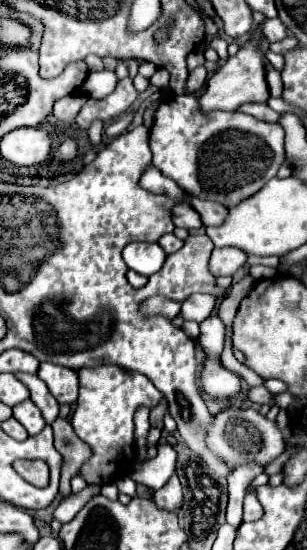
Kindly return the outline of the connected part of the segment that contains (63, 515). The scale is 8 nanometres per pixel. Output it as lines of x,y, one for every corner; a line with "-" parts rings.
86,486
84,490
80,490
80,492
76,492
76,494
72,492
72,494
66,496
66,498
60,502
60,506
54,510
54,518
60,520
62,524
68,522
68,520
72,520
72,518
78,514
78,510
80,510
84,504
88,504
88,500
92,500
98,492
100,492
100,488
96,488
96,486

